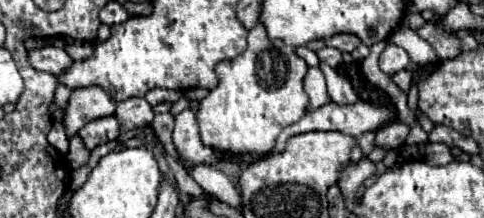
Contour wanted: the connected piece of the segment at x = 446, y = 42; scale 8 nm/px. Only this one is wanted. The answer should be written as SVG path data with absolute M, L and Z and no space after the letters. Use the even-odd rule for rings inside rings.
M433 21L425 23L423 27L419 27L419 29L417 29L417 35L419 35L421 39L425 39L427 43L433 45L433 49L435 49L437 55L439 55L439 59L457 57L457 53L461 51L461 49L459 49L459 39L453 37L453 35L449 35L449 33L443 31L443 29L439 29Z

